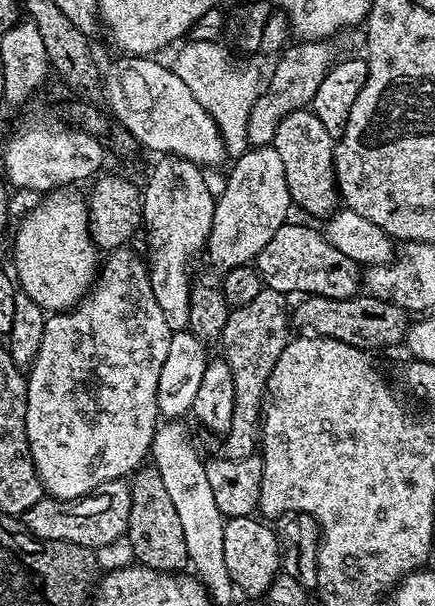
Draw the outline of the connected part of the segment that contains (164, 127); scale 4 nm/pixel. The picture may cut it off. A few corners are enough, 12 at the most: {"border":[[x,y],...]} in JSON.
{"border":[[117,57],[108,114],[135,144],[226,162],[195,92],[153,57]]}

